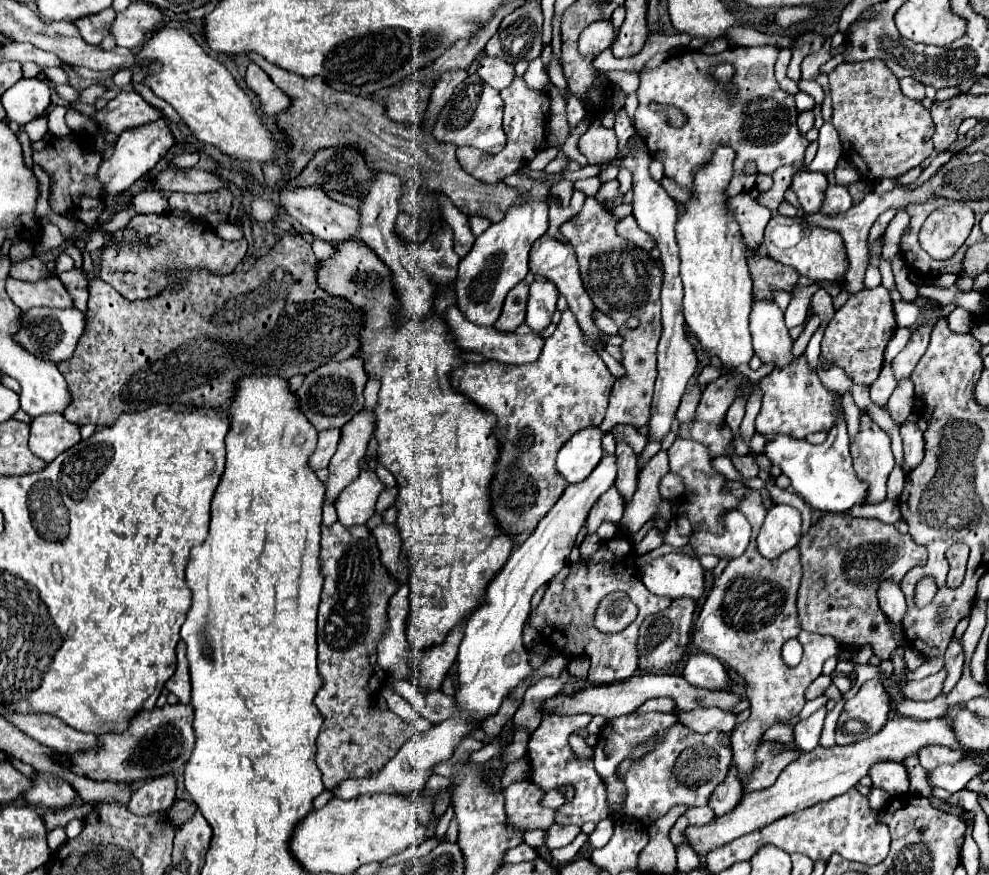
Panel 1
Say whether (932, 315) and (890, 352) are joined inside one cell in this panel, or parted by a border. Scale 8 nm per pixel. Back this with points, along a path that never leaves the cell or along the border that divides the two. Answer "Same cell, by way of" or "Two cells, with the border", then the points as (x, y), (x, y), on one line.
Two cells, with the border (890, 364), (893, 358), (907, 346), (911, 336), (925, 325), (924, 321)

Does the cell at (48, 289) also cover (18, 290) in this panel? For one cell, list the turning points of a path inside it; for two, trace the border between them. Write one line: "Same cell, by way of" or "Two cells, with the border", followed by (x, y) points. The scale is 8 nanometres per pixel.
Same cell, by way of (33, 291)

